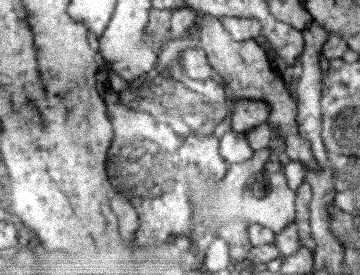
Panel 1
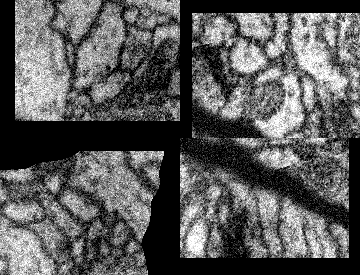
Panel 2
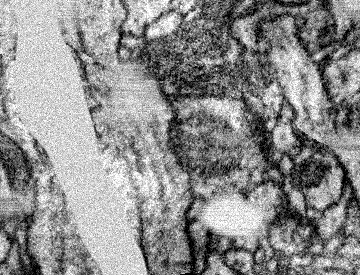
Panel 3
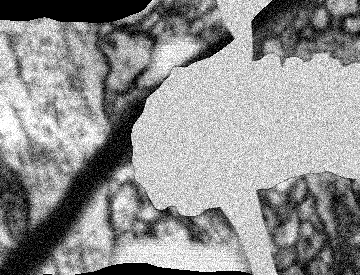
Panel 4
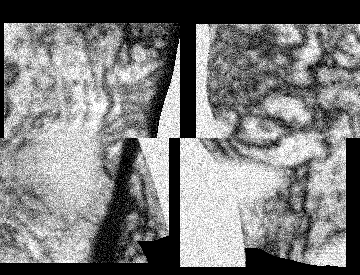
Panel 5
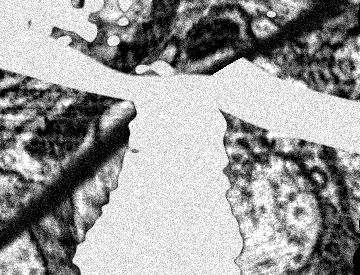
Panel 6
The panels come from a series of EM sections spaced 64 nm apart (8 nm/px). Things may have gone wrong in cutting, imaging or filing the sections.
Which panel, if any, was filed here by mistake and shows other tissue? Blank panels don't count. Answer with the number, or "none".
6

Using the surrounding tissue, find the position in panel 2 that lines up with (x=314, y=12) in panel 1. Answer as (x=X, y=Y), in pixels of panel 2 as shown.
(x=99, y=200)

